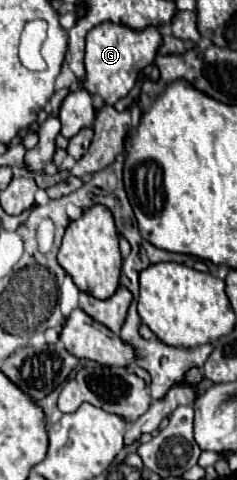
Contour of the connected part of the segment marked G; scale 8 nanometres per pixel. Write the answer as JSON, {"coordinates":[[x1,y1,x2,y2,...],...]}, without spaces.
{"coordinates":[[102,22,102,24,94,26,86,34,84,88,90,94,102,96,102,100,108,104,116,104,120,98,126,98,128,92,136,84,138,72,154,62,154,56,158,54,160,46,162,46,160,32,162,32,160,26,146,26,144,30,134,30,130,26,114,24,114,22]]}

